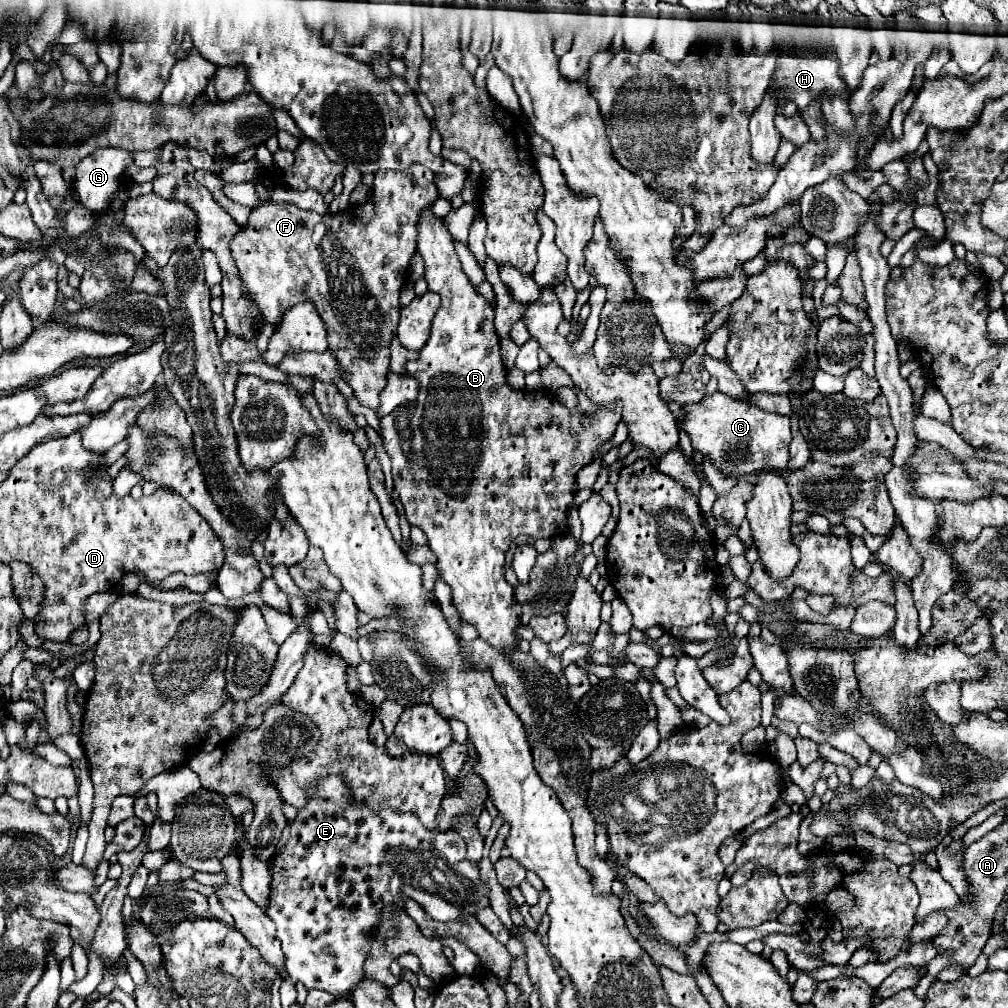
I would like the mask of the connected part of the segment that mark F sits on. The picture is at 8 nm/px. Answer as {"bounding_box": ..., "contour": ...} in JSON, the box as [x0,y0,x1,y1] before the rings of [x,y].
{"bounding_box":[231,164,439,408],"contour":[[[411,164],[407,170],[379,170],[375,172],[373,176],[373,194],[371,198],[361,204],[361,206],[353,206],[353,214],[347,212],[347,216],[343,214],[329,214],[329,216],[319,216],[315,212],[307,212],[307,210],[299,210],[297,206],[293,204],[275,204],[275,202],[261,202],[257,208],[251,210],[249,214],[249,220],[247,220],[247,226],[241,226],[239,232],[233,236],[231,240],[231,256],[237,264],[237,270],[239,270],[239,276],[241,276],[241,286],[247,290],[249,298],[259,306],[263,318],[271,324],[277,324],[281,320],[281,316],[295,304],[303,302],[303,300],[309,300],[315,304],[317,312],[321,314],[325,326],[327,326],[327,332],[329,332],[329,348],[335,350],[337,354],[337,360],[341,362],[341,366],[347,370],[347,382],[349,386],[355,390],[355,396],[361,404],[369,406],[369,408],[377,408],[379,406],[379,392],[385,388],[385,382],[387,382],[387,374],[389,374],[389,342],[391,342],[391,336],[397,328],[397,320],[399,320],[399,290],[401,290],[401,284],[405,280],[405,272],[407,272],[407,266],[409,266],[409,260],[411,256],[415,254],[415,248],[417,248],[417,220],[419,220],[419,208],[423,208],[423,204],[433,204],[435,200],[439,198],[439,192],[437,192],[437,186],[435,186],[435,176],[429,168],[421,166],[421,164]]]}

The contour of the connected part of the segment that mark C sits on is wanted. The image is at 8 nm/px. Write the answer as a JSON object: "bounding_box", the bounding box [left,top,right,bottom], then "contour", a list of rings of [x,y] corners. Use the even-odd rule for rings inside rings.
{"bounding_box":[681,392,791,476],"contour":[[[723,392],[705,396],[699,404],[685,404],[683,408],[689,412],[689,416],[681,424],[687,430],[693,448],[701,454],[709,454],[723,474],[739,476],[769,466],[775,470],[783,470],[787,466],[791,442],[789,416],[767,412],[755,404],[733,400]]]}

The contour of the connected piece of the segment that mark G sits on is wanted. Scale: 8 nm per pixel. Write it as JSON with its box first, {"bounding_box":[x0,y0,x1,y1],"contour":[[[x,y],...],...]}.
{"bounding_box":[73,148,133,212],"contour":[[[97,148],[77,164],[73,192],[91,212],[107,210],[113,194],[123,188],[123,172],[133,162],[131,152],[123,148]]]}

